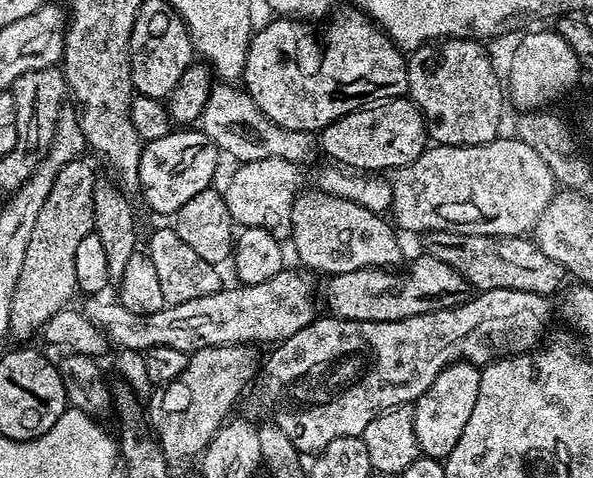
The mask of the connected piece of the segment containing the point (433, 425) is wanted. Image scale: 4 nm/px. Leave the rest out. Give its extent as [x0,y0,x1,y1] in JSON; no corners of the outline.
[414,362,480,458]

